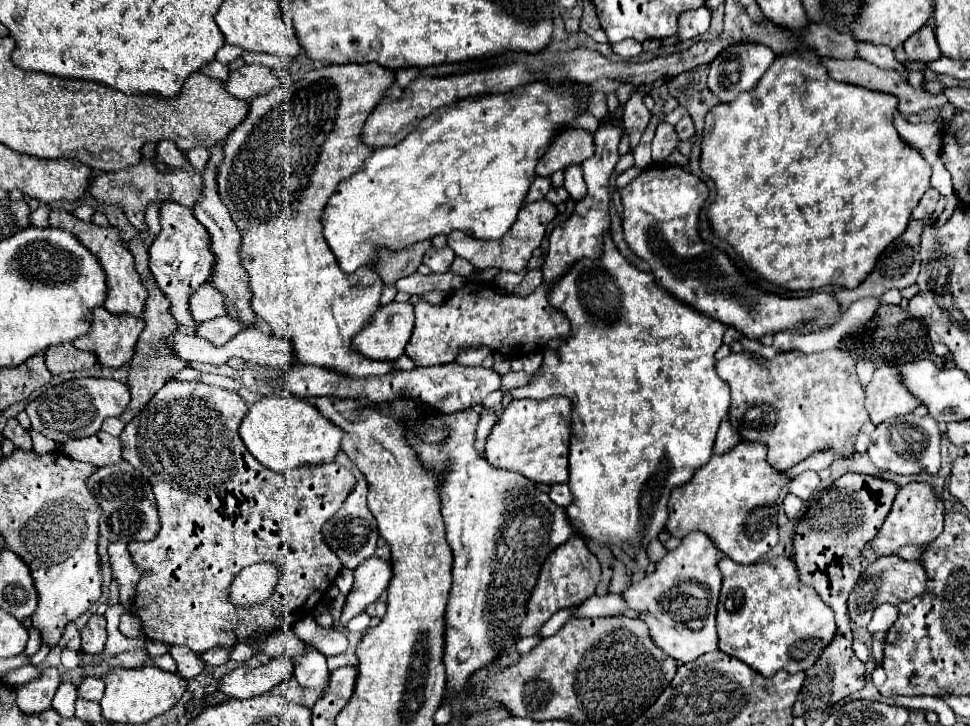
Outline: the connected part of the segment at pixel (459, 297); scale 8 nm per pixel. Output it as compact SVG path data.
M466 282L440 306L420 300L414 310L416 326L404 352L414 366L450 364L460 350L480 346L492 348L492 352L500 350L500 354L506 356L524 356L544 348L548 340L568 336L570 332L568 318L550 306L548 288L544 284L538 286L534 294L522 298L516 294L500 294L484 282Z

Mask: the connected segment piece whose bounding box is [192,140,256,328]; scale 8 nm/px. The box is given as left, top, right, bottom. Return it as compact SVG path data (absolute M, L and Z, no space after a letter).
M224 140L214 144L210 148L210 162L206 166L206 170L202 172L202 180L204 180L204 190L198 196L198 202L194 204L192 212L196 216L196 220L208 230L210 234L210 252L214 254L214 274L210 278L210 286L214 286L220 294L224 294L224 306L226 306L226 314L238 322L244 324L244 328L254 328L256 326L256 314L254 310L250 310L250 288L246 282L246 270L242 270L242 258L240 258L240 244L242 238L238 234L238 228L234 226L234 220L228 214L228 208L224 206L224 202L218 196L218 184L216 184L216 172L218 172L218 164L224 158Z

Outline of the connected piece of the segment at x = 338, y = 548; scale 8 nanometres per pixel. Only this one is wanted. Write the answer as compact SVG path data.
M366 480L356 482L354 490L344 500L342 508L322 526L322 536L324 536L326 544L338 554L344 568L350 568L350 570L358 568L364 560L374 556L376 542L378 542L378 536L380 536L378 526L376 526L376 518L372 516L372 512L366 506L366 494L368 494L368 482Z

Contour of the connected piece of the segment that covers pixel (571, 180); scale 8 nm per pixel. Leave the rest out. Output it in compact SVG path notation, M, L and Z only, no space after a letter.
M570 164L564 170L564 188L568 190L568 194L574 202L578 202L586 196L586 184L584 184L584 178L582 178L580 164Z

